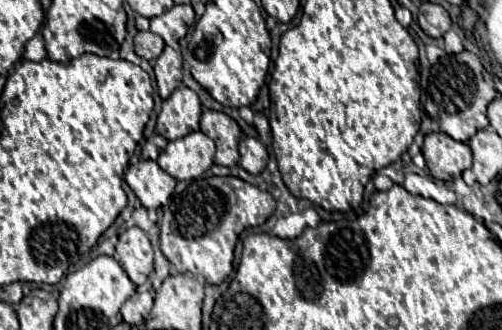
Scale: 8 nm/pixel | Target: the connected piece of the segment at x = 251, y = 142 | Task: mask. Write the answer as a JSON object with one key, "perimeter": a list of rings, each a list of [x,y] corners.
{"perimeter":[[[242,138],[240,140],[240,166],[250,174],[260,174],[268,164],[268,152],[262,142],[256,138]]]}

